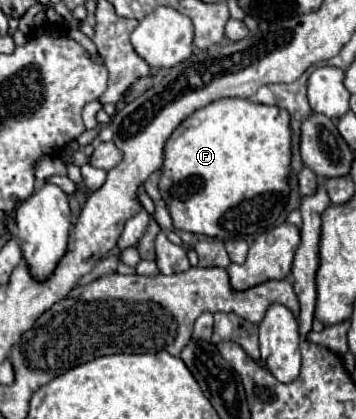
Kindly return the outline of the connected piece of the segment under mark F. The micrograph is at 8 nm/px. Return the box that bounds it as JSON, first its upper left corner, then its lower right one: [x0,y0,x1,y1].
[160,98,290,238]

